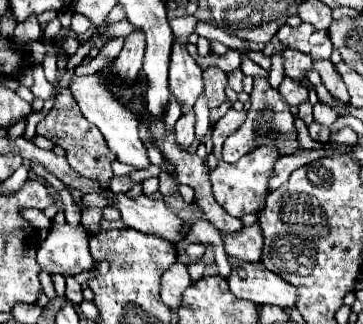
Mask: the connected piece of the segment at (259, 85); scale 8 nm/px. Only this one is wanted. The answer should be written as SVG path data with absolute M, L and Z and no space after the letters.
M264 77L254 79L254 89L252 89L250 97L252 97L252 105L248 111L248 117L242 123L242 127L224 141L222 159L226 163L236 163L242 155L248 155L250 151L254 151L256 147L262 147L262 145L274 145L274 147L278 147L280 155L292 155L298 149L298 139L296 139L294 115L290 113L290 105L286 103L286 99L276 89L272 89L268 79L264 79Z

